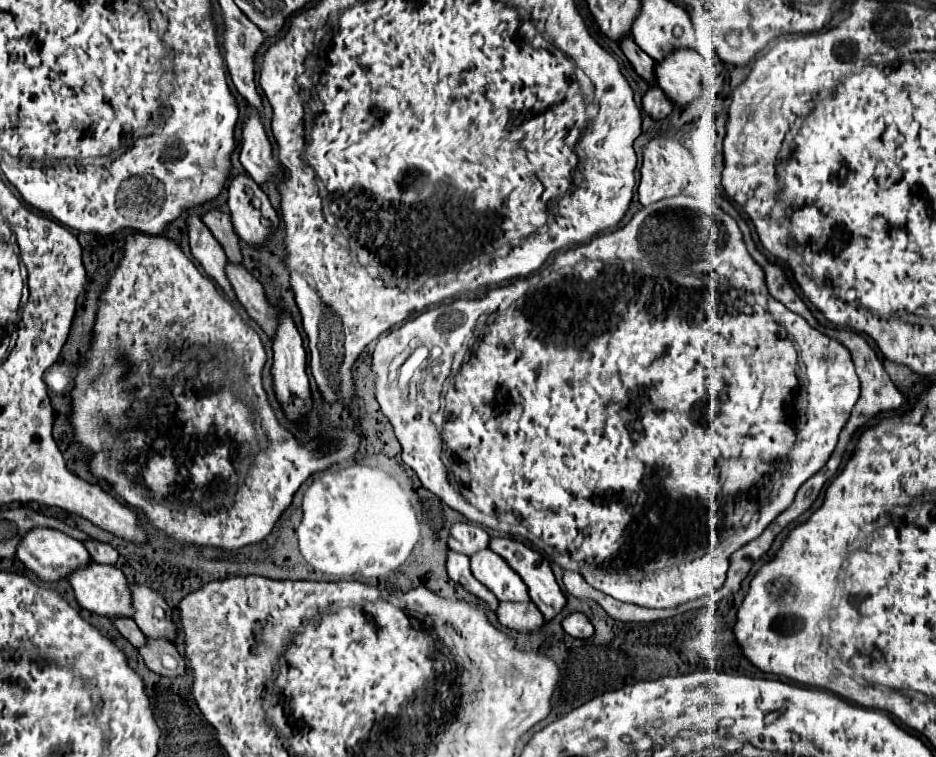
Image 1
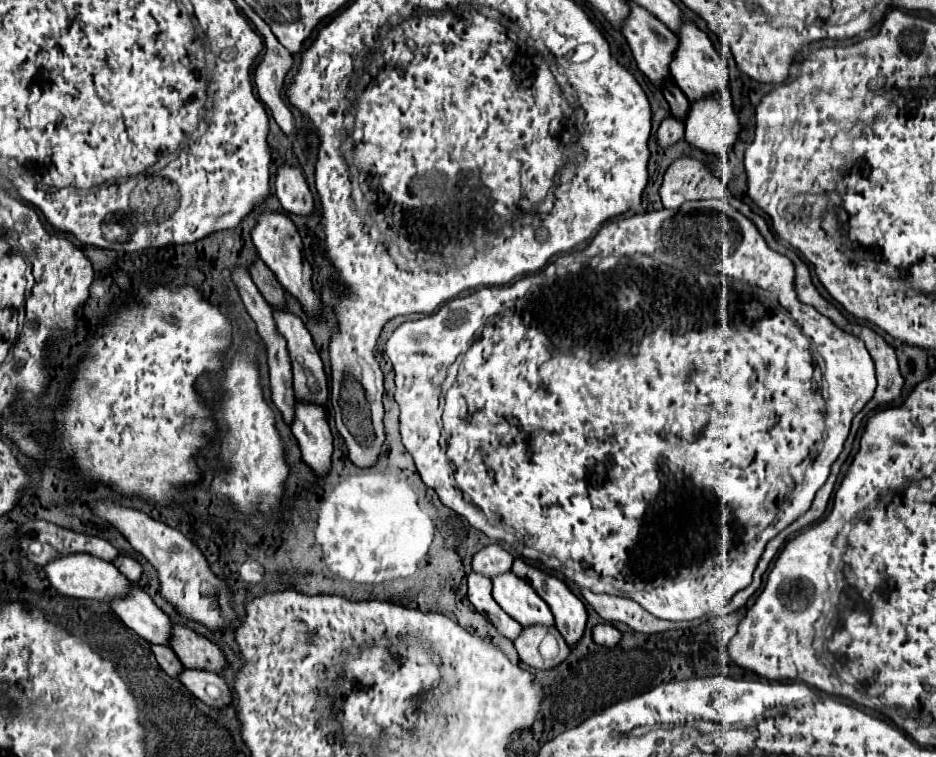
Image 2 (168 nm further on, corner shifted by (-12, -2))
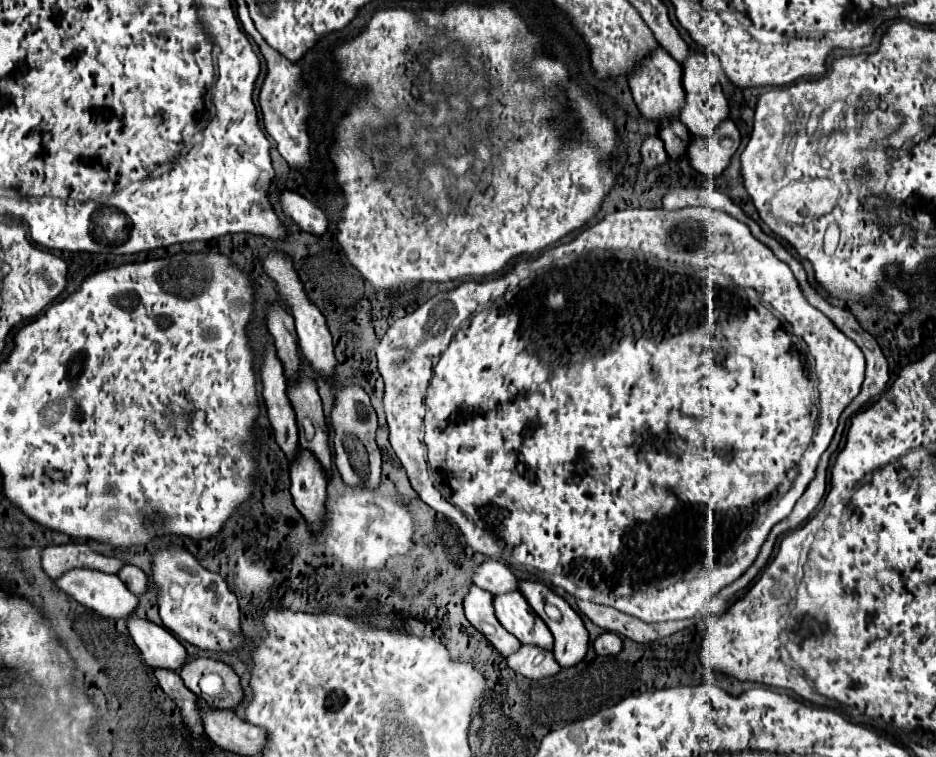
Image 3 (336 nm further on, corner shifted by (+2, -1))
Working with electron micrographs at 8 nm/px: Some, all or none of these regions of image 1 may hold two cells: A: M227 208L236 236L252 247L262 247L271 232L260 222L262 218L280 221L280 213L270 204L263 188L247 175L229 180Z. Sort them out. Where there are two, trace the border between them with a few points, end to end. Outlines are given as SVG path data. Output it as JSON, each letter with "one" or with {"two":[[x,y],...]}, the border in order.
{"A":"one"}

